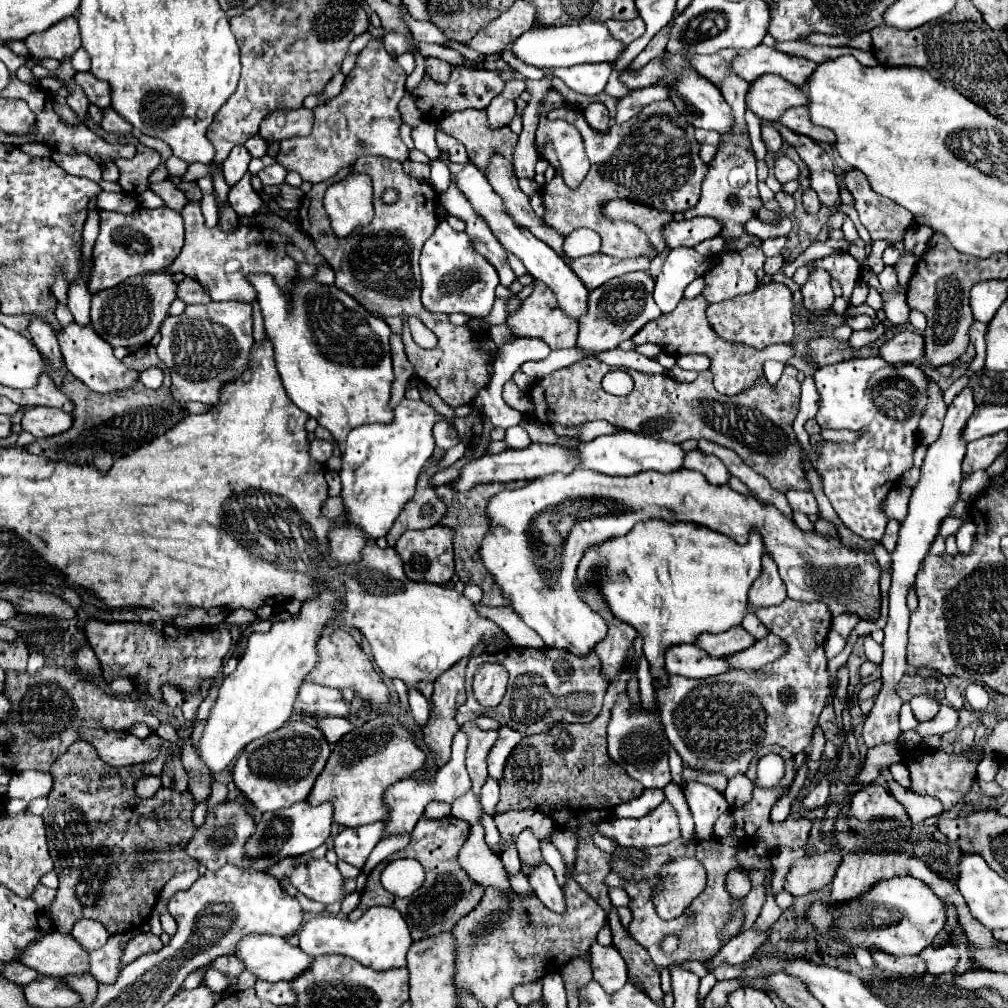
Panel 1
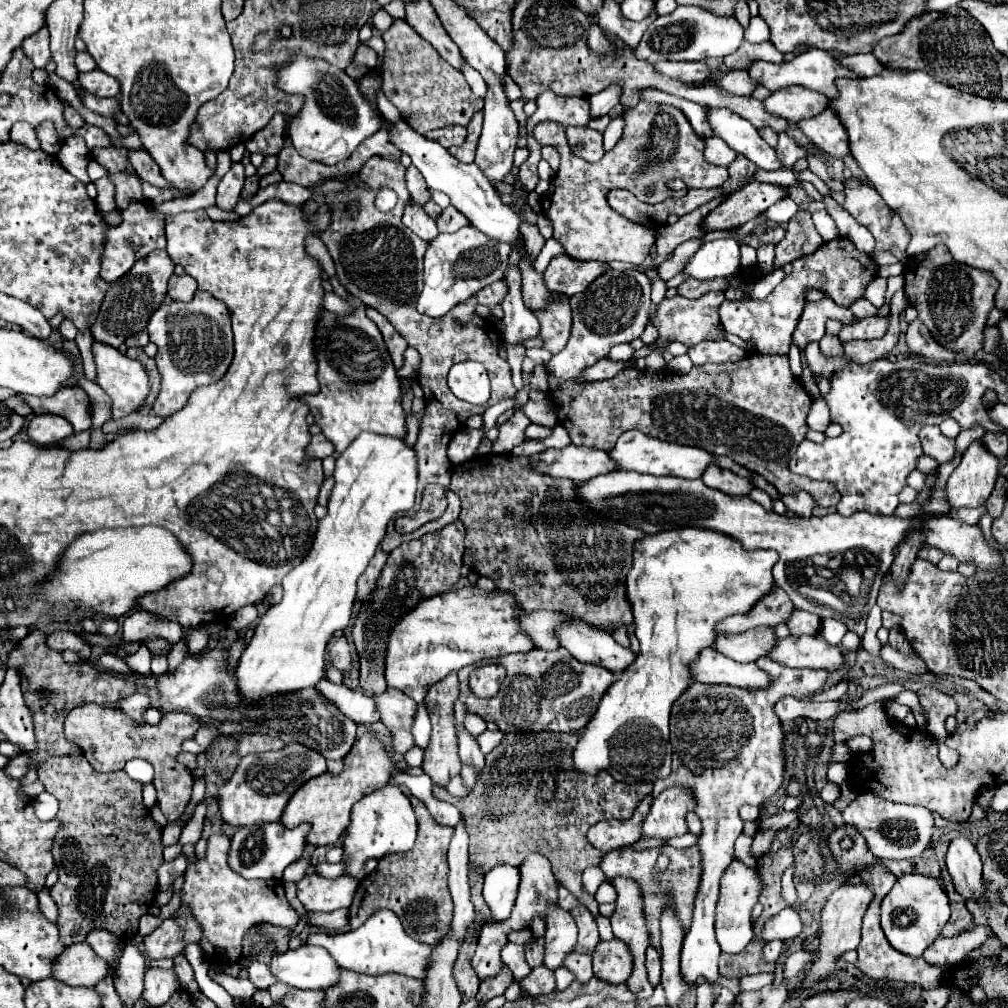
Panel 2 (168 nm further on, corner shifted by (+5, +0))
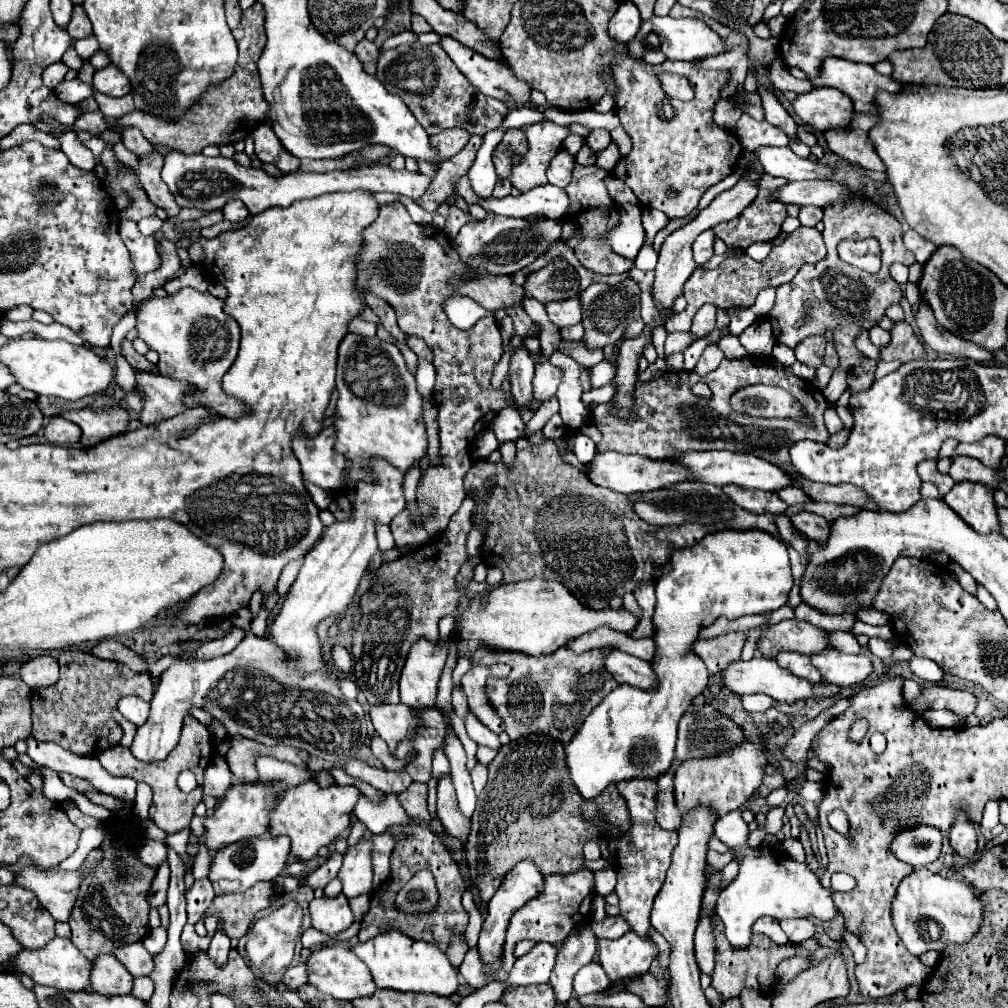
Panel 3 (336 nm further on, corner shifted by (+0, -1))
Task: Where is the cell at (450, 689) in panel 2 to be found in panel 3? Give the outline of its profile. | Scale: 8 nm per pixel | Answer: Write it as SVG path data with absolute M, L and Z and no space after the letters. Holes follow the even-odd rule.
M450 775L442 777L438 783L438 819L442 821L446 833L454 839L458 839L462 845L466 845L470 835L470 819L466 819L456 801L456 791L450 781Z

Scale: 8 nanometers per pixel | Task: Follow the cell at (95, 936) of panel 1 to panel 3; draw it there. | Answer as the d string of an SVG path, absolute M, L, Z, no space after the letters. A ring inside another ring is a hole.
M132 943L124 949L116 949L114 955L134 977L148 977L154 969L154 957L144 949L142 943Z

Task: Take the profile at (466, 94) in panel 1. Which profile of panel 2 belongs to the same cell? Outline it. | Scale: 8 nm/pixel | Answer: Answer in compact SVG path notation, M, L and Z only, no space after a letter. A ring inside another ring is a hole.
M393 20L387 32L383 32L387 52L381 60L383 72L383 94L397 106L403 120L419 134L425 134L435 128L449 124L471 122L473 112L483 108L483 98L477 98L471 92L465 76L455 70L447 60L427 44L405 20Z

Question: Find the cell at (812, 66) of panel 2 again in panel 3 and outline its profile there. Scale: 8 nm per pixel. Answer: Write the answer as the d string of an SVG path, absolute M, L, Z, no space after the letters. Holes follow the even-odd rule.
M830 57L824 61L824 69L820 69L820 77L812 81L814 87L834 87L846 93L854 101L854 109L858 113L876 113L876 93L888 91L898 93L902 85L886 75L880 75L872 65L852 63L846 59Z

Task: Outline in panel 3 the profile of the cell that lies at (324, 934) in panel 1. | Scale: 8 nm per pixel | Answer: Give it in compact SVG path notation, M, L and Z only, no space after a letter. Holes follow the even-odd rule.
M388 931L372 941L358 943L352 951L370 967L372 977L380 989L396 989L396 991L414 991L414 993L432 993L440 997L450 997L458 991L458 975L450 965L448 957L436 949L436 945L426 945L424 941L412 941L402 933Z

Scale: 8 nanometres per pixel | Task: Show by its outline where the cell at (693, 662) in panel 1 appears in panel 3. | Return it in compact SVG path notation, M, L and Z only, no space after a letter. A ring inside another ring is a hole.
M754 657L750 661L736 661L732 663L722 675L722 683L724 687L728 687L730 691L738 693L738 695L752 695L752 693L762 693L772 697L774 701L780 703L796 703L800 699L826 699L826 697L836 697L840 693L840 685L830 685L830 683L810 683L802 677L792 675L788 669L780 667L776 663L776 659L766 659L766 657Z

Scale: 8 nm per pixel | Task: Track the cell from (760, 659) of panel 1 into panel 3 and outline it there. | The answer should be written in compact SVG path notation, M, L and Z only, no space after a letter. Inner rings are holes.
M832 649L832 651L812 655L810 659L820 669L824 681L842 687L860 685L874 671L874 665L866 655L848 655Z

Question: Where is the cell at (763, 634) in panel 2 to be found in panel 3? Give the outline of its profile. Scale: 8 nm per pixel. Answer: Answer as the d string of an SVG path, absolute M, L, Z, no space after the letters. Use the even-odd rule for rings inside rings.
M796 619L772 625L760 641L764 641L764 649L758 649L762 657L776 657L778 651L800 651L812 655L822 653L826 649L834 649L828 631L818 629L808 621Z

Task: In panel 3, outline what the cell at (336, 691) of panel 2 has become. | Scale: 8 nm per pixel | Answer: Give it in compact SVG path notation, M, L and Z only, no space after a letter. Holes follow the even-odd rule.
M376 705L370 709L370 717L376 733L386 741L390 755L396 751L396 745L404 739L412 739L422 727L422 721L416 717L414 709L406 705Z

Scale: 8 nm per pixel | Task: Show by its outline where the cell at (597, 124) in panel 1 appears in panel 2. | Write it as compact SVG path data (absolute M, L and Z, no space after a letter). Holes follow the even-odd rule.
M571 126L567 128L567 140L571 144L571 150L589 160L589 162L597 162L603 158L603 136L601 132L589 128L589 126Z

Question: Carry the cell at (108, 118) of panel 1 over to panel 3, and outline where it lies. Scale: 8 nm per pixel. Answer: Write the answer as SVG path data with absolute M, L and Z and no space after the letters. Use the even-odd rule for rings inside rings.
M72 79L72 81L62 81L58 85L58 89L54 89L54 93L58 93L60 101L80 103L80 101L84 101L84 99L88 99L92 95L92 87L78 81L78 79Z

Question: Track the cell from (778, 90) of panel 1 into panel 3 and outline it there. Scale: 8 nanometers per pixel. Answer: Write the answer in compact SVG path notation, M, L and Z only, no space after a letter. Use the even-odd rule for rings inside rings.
M816 87L812 93L798 95L792 105L796 115L818 131L844 129L854 119L852 99L832 87Z

